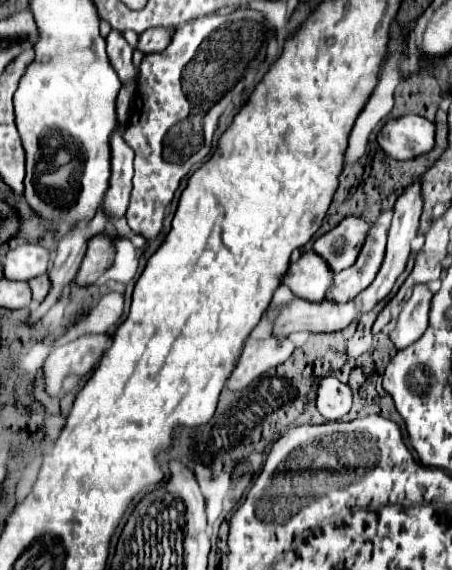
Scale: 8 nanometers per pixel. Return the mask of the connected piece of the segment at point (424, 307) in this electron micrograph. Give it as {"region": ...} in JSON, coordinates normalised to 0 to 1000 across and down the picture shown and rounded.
{"region":[[[920,498],[907,526],[889,540],[876,575],[863,586],[863,596],[881,614],[903,611],[916,604],[947,575],[947,551],[951,551],[951,530],[960,512],[942,498]]]}

